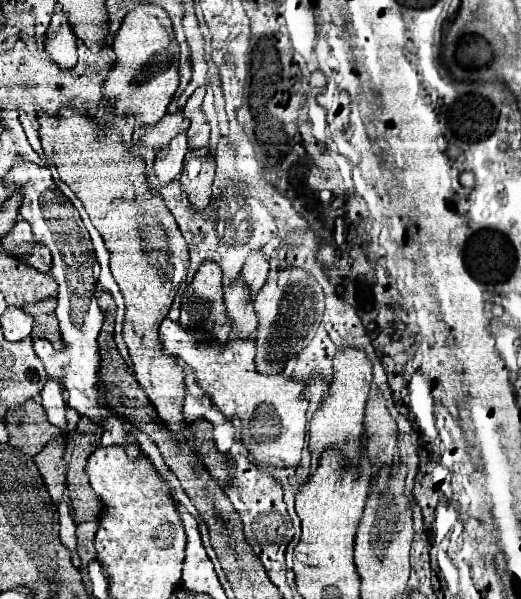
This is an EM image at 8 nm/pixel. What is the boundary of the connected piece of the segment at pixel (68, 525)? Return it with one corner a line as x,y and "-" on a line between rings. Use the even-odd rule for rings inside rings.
59,503
57,507
59,511
59,537
61,537
61,543
71,551
71,559
73,559
73,565
79,567
79,557
77,557
77,551
75,551
75,521
71,517
71,511
65,503

